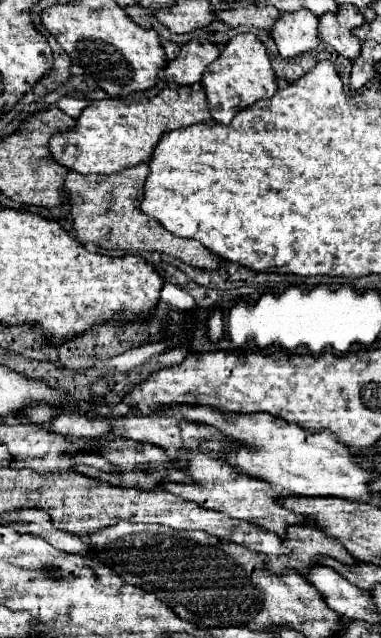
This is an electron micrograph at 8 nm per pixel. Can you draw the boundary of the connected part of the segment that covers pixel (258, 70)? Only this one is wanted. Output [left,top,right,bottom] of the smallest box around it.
[202,33,278,125]

